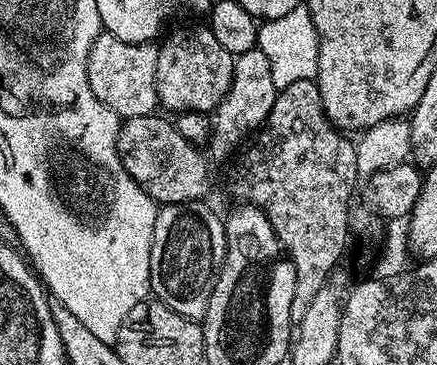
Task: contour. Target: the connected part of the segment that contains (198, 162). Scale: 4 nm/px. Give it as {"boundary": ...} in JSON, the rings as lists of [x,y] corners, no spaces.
{"boundary":[[[164,115],[129,117],[121,124],[116,150],[126,171],[146,191],[157,206],[199,201],[208,189],[208,161],[201,150],[180,134]]]}

